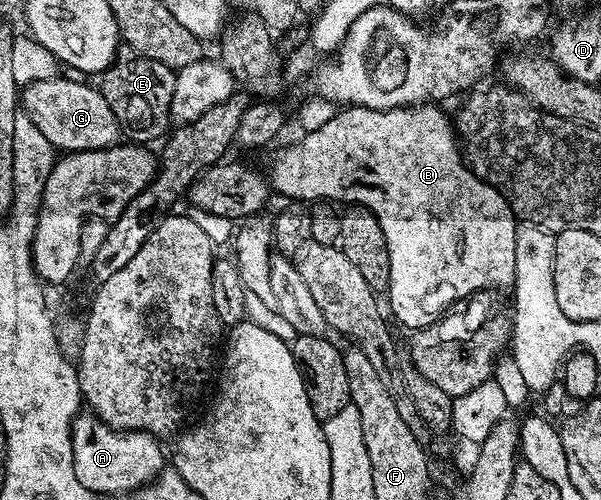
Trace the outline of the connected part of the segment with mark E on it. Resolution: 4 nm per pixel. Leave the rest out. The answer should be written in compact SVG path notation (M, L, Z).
M136 56L116 57L101 75L101 89L113 116L119 121L122 133L132 143L151 144L154 138L162 139L168 133L171 117L171 101L175 87L176 71L157 60Z

